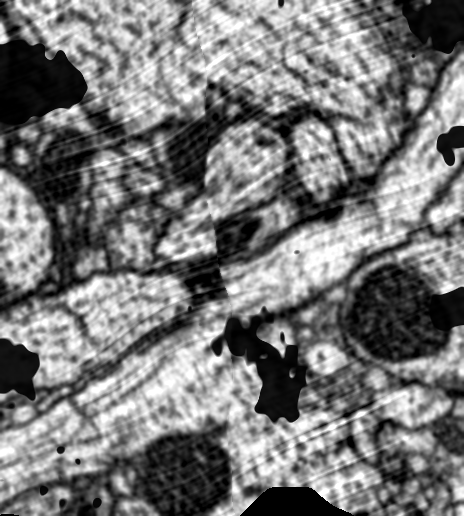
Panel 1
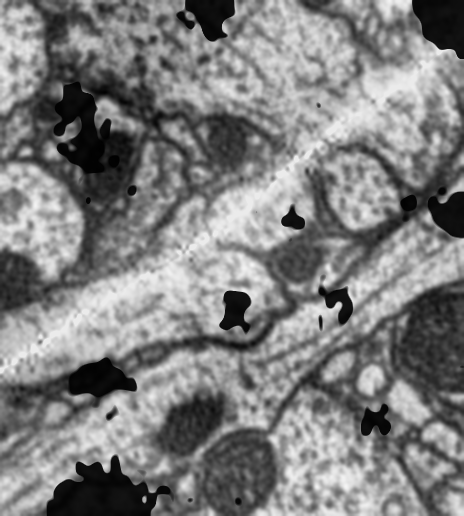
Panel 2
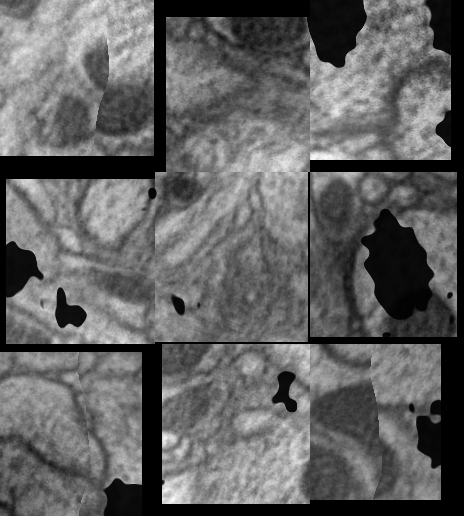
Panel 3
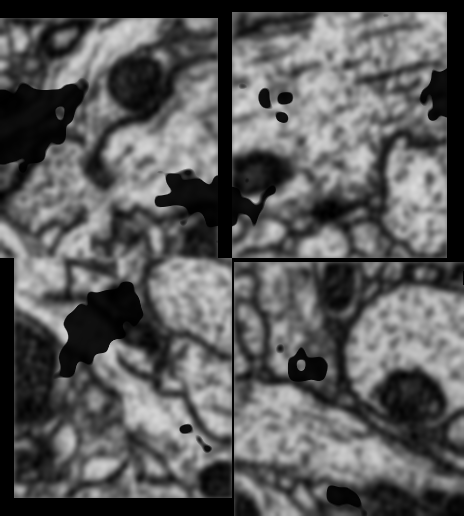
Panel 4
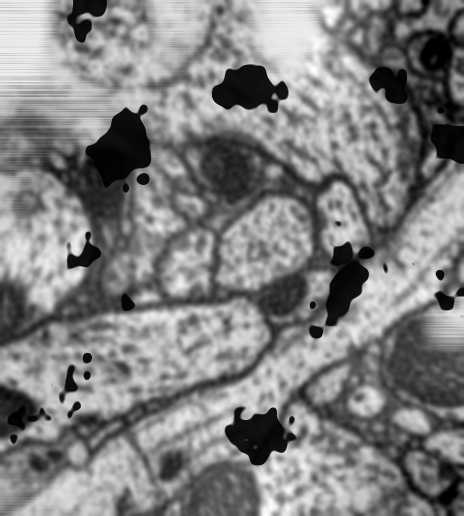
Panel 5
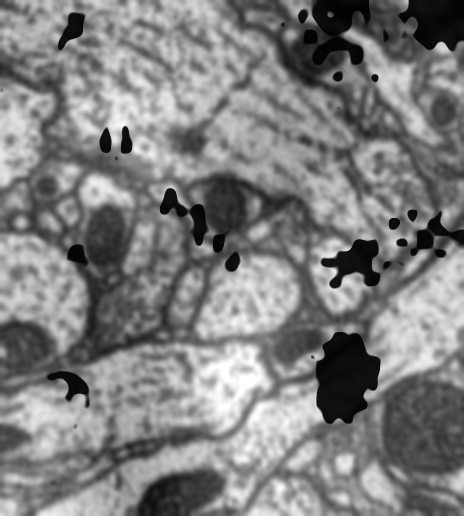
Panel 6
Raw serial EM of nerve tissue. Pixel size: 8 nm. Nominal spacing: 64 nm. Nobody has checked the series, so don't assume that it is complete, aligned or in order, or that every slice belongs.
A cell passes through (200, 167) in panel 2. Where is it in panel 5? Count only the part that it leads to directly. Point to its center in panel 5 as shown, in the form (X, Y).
(194, 207)

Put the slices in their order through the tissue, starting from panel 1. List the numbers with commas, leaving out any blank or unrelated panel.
1, 5, 2, 6, 4, 3

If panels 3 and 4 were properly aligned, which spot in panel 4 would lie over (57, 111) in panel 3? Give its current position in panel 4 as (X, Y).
(190, 229)

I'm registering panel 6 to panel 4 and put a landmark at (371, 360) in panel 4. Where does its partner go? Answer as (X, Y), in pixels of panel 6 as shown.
(60, 311)

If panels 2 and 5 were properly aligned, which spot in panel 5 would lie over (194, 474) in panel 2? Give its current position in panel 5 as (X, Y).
(182, 505)

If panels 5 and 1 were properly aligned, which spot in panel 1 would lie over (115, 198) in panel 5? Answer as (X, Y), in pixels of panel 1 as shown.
(72, 180)

